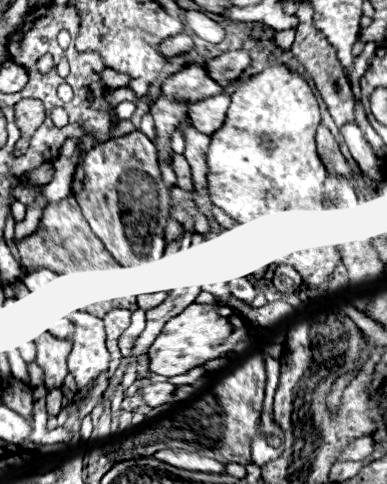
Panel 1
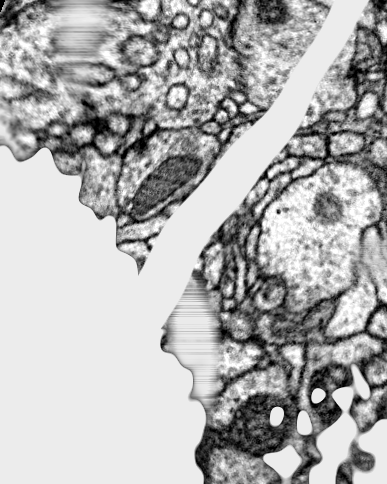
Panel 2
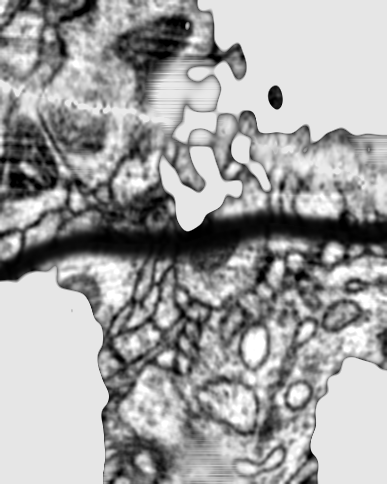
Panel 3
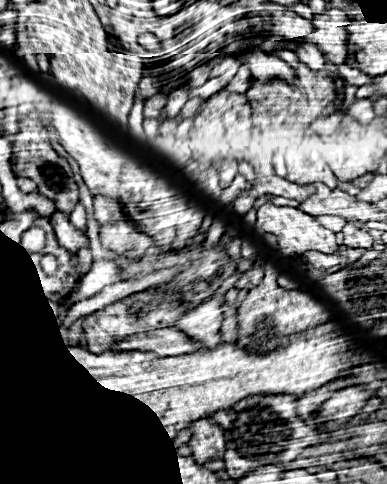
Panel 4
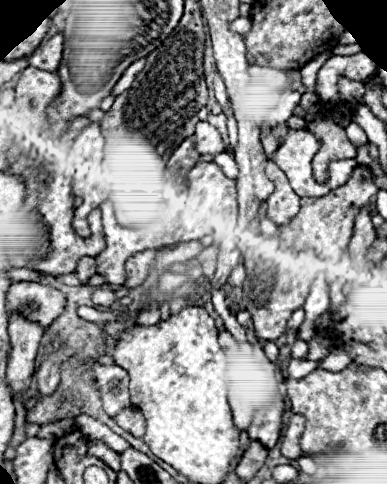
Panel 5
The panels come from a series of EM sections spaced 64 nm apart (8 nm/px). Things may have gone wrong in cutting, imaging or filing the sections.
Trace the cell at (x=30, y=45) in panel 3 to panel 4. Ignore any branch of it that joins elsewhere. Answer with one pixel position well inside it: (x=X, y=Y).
(x=207, y=440)

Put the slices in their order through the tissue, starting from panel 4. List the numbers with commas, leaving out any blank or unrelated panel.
4, 5, 1, 2, 3

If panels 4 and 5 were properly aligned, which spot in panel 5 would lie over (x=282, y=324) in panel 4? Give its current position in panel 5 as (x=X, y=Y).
(x=42, y=223)

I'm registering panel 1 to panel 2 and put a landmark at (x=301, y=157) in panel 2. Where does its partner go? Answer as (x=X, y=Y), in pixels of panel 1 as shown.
(x=195, y=108)

